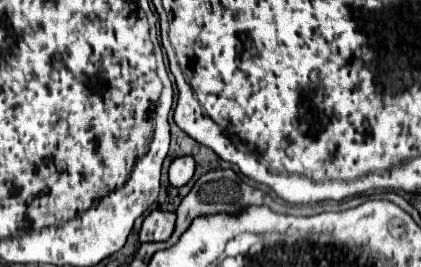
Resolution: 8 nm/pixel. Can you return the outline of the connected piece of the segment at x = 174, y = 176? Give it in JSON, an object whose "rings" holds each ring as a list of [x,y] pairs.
{"rings":[[[191,156],[175,158],[169,166],[169,182],[179,188],[191,180],[193,172],[195,172],[195,160]]]}

